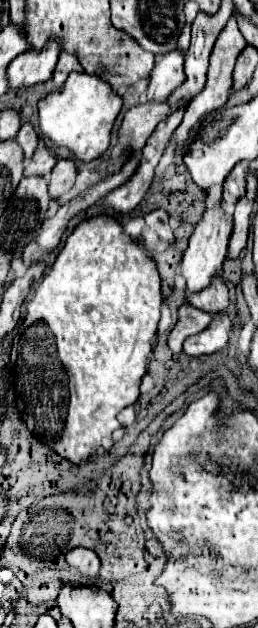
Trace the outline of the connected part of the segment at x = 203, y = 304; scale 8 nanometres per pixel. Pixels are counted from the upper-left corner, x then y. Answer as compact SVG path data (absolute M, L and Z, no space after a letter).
M216 276L216 280L212 280L208 290L188 296L188 302L192 306L208 312L208 314L218 314L218 312L224 312L228 308L230 292L228 292L228 286Z

